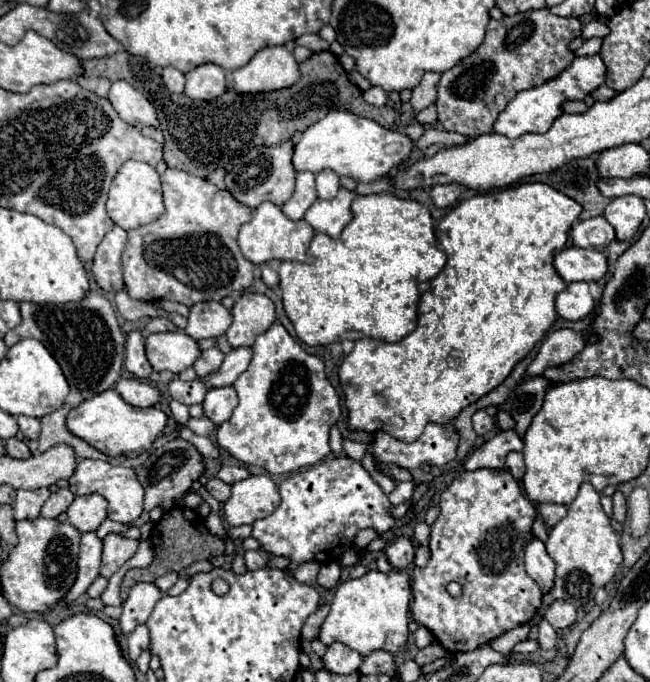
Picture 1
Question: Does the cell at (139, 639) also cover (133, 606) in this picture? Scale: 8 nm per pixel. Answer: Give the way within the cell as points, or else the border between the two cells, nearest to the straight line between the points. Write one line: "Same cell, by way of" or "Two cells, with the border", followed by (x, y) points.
Two cells, with the border (125, 637), (127, 637), (129, 634), (132, 634), (136, 627), (146, 624)

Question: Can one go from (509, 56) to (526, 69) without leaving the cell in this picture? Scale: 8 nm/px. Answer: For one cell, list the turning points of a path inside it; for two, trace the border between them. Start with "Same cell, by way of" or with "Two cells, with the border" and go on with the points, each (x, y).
Same cell, by way of (525, 69)

